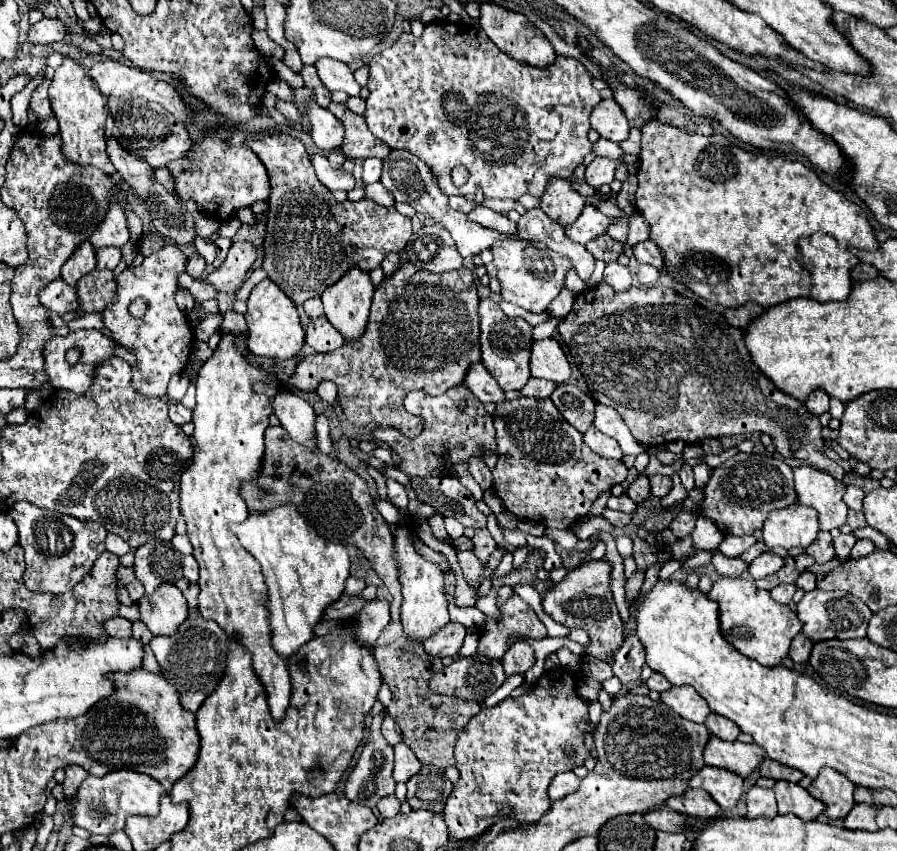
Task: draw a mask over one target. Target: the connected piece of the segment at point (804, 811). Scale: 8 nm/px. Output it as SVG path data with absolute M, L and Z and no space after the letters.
M777 781L775 787L773 787L773 793L777 797L779 815L793 813L793 815L797 815L803 821L813 821L825 809L825 805L819 799L813 799L807 793L807 789L803 789L797 783Z

